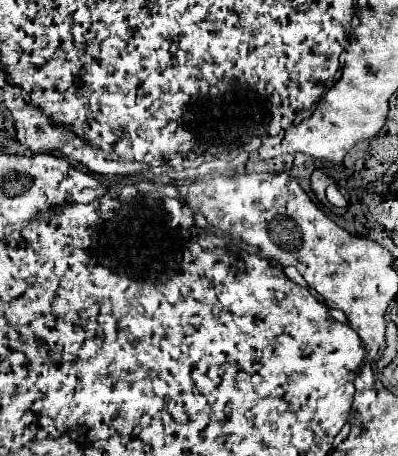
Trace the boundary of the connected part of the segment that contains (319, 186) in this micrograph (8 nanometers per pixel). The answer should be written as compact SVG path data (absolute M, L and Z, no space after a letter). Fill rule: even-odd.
M321 169L313 171L313 175L311 175L311 189L315 191L315 195L319 197L321 203L327 203L327 199L325 199L325 189L327 189L327 185L331 185L331 183L333 183L333 181L331 181Z

